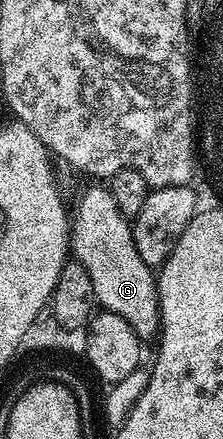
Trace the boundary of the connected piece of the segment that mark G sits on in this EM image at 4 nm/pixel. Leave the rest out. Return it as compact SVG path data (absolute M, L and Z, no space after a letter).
M109 187L83 190L76 212L70 216L70 252L73 259L88 270L95 301L105 311L120 314L143 342L153 341L160 332L158 282L144 258L140 258L131 221L116 210Z

